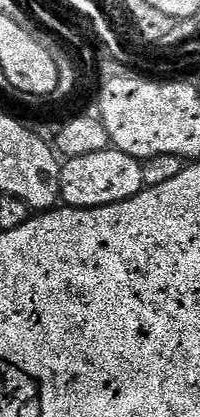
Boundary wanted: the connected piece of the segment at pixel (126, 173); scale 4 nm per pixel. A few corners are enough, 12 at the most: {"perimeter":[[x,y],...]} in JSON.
{"perimeter":[[107,149],[62,163],[61,202],[92,209],[144,190],[142,164]]}

